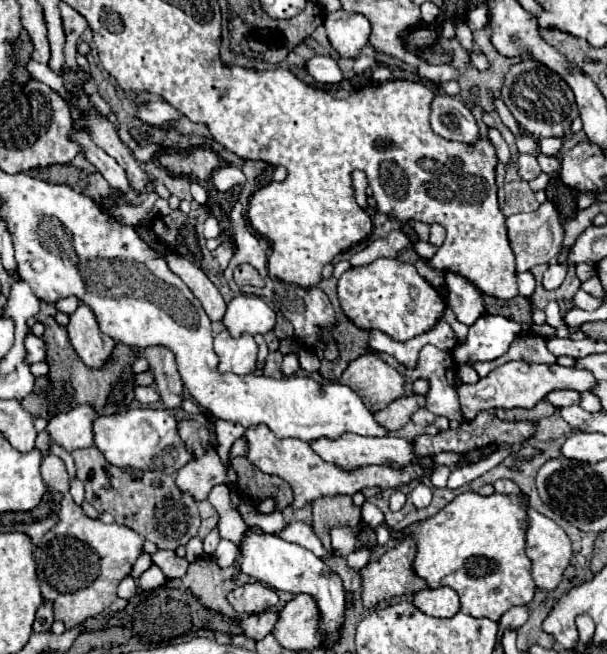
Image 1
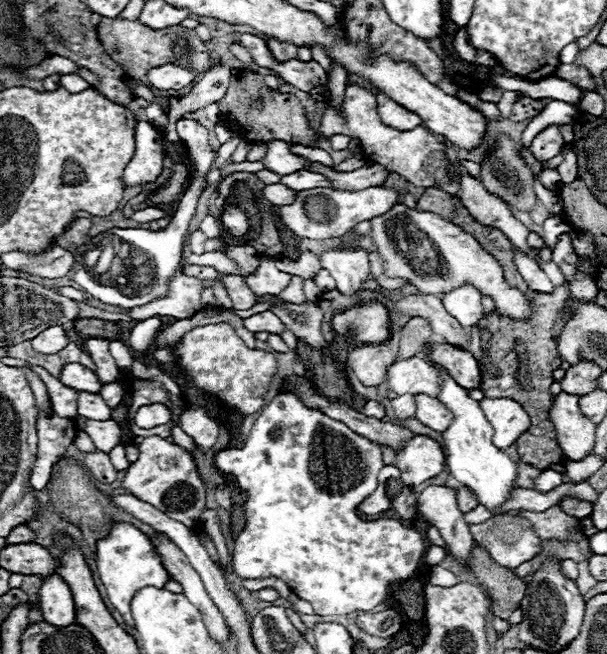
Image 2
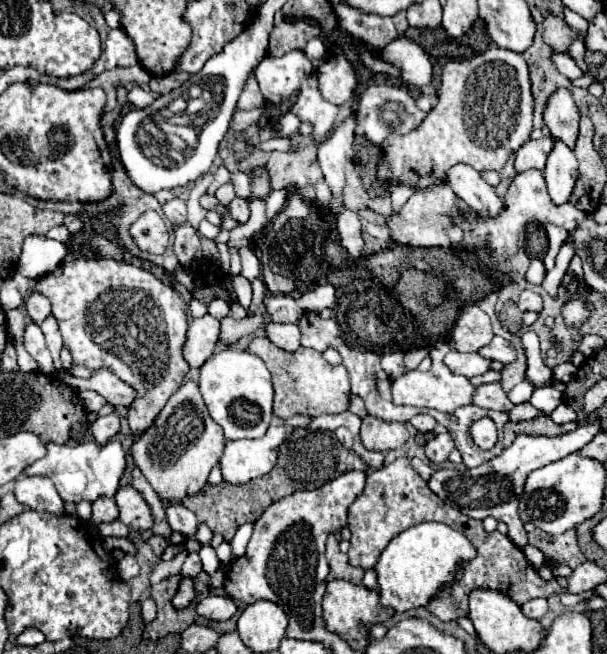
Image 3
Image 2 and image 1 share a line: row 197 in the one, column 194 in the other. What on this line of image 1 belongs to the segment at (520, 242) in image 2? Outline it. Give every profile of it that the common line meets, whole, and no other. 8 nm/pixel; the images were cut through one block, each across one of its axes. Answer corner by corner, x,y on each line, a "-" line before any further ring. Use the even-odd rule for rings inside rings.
208,450
204,456
194,458
176,472
176,484
184,492
190,492
196,500
208,498
214,486
224,484
226,468
216,450

